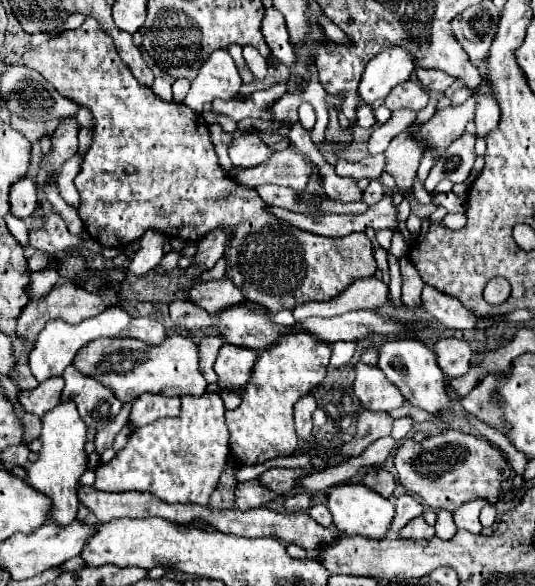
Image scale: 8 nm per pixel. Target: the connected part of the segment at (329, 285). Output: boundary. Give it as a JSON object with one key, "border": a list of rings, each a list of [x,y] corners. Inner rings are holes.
{"border":[[[86,17],[82,27],[66,31],[40,47],[28,47],[22,55],[22,63],[50,81],[60,95],[88,107],[94,115],[94,141],[84,155],[74,183],[80,193],[78,213],[84,221],[84,227],[88,235],[102,247],[126,247],[138,241],[146,229],[158,229],[166,237],[168,229],[174,229],[174,237],[184,241],[198,241],[210,229],[214,229],[214,225],[218,225],[232,233],[232,239],[226,247],[226,275],[234,279],[246,301],[258,303],[272,313],[294,309],[300,305],[300,301],[330,301],[346,291],[356,279],[374,275],[376,261],[372,255],[372,243],[364,233],[350,233],[342,239],[330,239],[298,231],[296,227],[272,219],[272,215],[264,211],[264,203],[258,199],[258,195],[254,195],[254,189],[238,187],[230,175],[224,175],[204,117],[196,111],[190,111],[190,107],[184,103],[166,103],[158,99],[150,87],[138,83],[128,65],[120,59],[112,37],[100,29],[94,17]],[[124,165],[134,165],[136,173],[128,175]]]}

